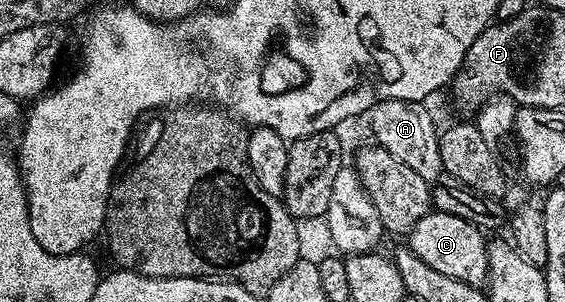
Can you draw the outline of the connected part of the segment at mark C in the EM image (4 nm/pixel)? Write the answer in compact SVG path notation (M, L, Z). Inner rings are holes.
M432 210L417 222L409 233L409 247L425 266L433 266L433 270L438 270L445 274L445 278L460 280L466 284L483 286L487 283L487 245L489 243L484 229L478 228L470 220L457 218L457 214L449 214Z

